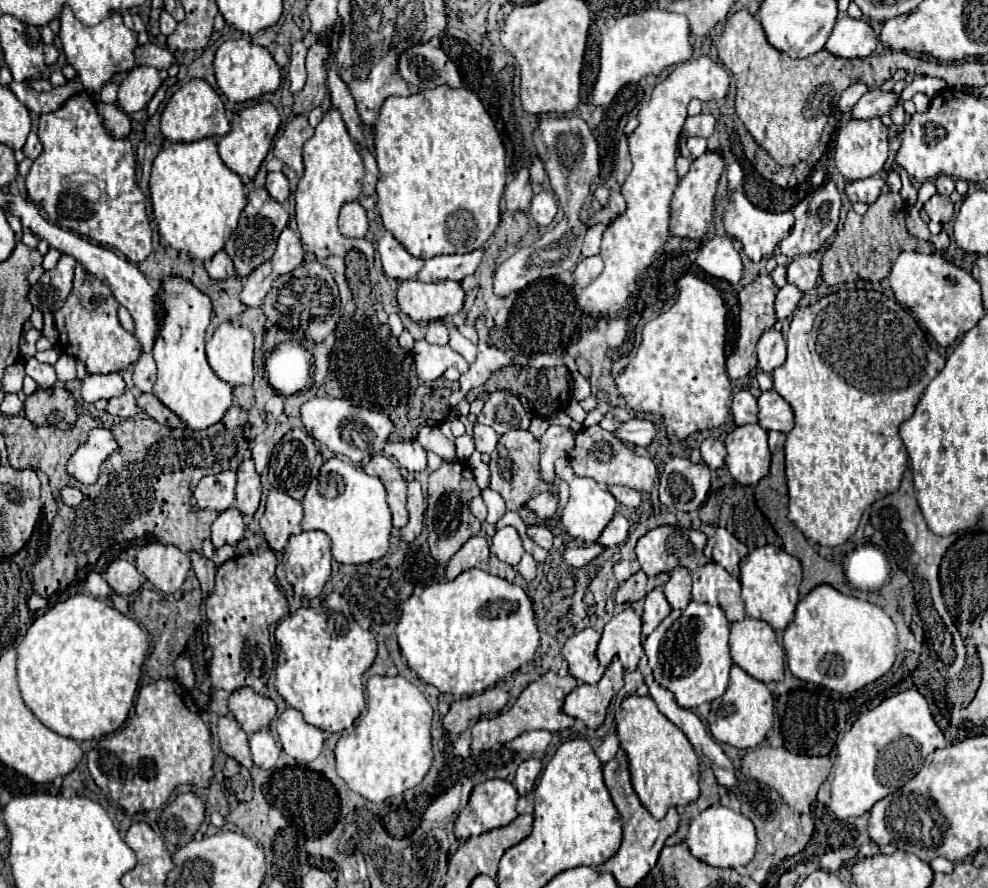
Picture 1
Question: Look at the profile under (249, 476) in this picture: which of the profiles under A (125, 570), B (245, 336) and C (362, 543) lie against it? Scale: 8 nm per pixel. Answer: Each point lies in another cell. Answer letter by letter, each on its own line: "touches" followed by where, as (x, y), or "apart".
A: apart
B: apart
C: apart

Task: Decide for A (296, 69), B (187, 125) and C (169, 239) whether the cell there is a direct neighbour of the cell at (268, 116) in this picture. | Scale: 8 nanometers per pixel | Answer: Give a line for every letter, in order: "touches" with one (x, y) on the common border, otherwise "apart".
A: apart
B: touches (229, 129)
C: touches (225, 164)

